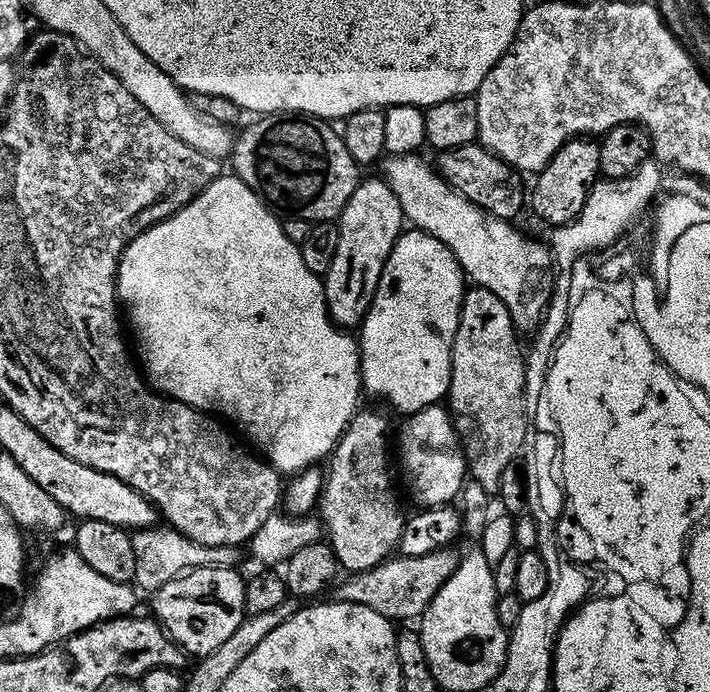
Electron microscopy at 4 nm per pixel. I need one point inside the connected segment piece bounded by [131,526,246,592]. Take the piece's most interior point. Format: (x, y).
(161, 554)

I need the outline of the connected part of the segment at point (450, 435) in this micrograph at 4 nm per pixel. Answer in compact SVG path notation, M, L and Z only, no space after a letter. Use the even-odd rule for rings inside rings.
M433 406L411 413L405 420L408 421L400 432L400 464L404 467L404 476L408 479L409 486L412 487L413 498L417 500L417 505L425 508L452 504L464 487L466 465L451 415L443 407Z

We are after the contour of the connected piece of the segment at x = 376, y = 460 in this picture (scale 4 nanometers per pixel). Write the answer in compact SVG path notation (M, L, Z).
M363 408L349 420L330 453L318 501L327 543L334 550L337 565L348 574L370 570L389 559L397 551L406 519L405 513L400 513L388 469L388 420L372 408Z

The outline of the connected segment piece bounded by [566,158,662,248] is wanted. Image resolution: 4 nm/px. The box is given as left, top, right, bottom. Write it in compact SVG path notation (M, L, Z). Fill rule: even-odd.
M650 158L644 164L644 172L634 172L630 178L623 176L617 180L597 179L592 188L596 191L596 200L590 199L589 196L586 198L584 209L570 225L573 232L566 248L597 248L606 246L609 242L620 244L625 233L630 230L628 228L633 226L634 216L639 217L643 213L642 200L652 196L658 181L662 179L660 171L661 165Z

